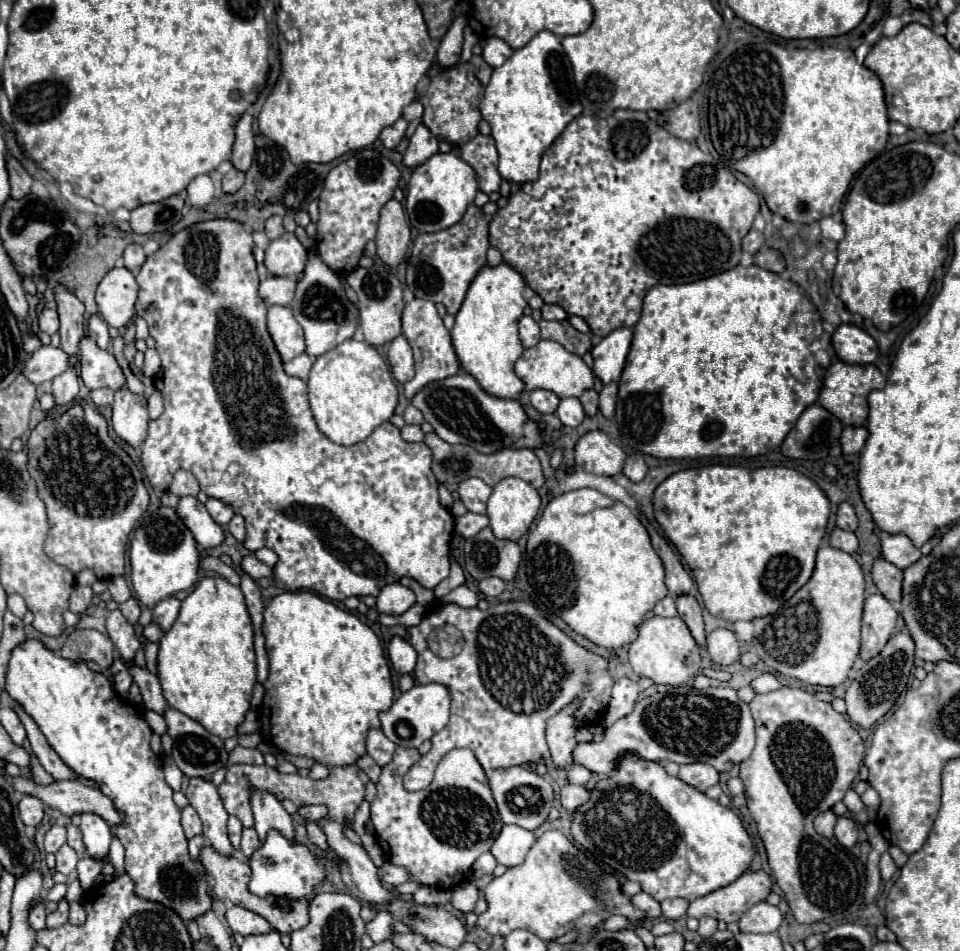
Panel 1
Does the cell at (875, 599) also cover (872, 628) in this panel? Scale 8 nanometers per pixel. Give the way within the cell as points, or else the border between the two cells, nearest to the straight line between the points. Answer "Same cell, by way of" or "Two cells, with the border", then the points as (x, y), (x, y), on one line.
Same cell, by way of (880, 614)

